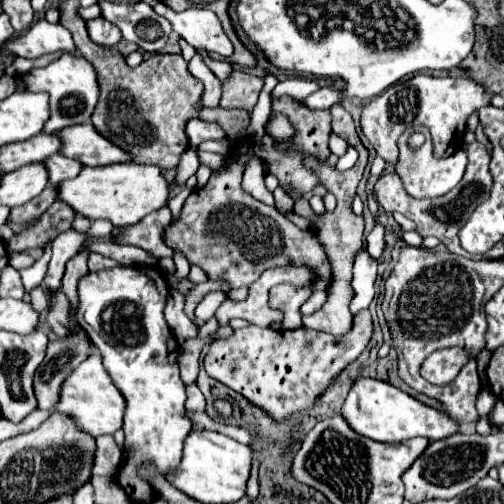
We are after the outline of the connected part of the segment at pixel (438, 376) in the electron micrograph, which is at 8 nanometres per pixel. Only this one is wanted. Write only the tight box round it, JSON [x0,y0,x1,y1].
[421,348,467,386]

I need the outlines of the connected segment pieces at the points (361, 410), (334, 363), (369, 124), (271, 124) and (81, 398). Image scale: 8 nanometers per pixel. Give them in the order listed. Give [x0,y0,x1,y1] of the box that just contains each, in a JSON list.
[[341,378,455,442],[205,315,373,422],[361,74,491,164],[267,116,295,140],[53,352,125,436]]

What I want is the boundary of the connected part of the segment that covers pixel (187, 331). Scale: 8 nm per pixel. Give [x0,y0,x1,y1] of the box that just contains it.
[165,292,197,338]

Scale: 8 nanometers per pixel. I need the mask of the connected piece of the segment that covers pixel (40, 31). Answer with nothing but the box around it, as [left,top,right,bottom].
[7,18,77,58]

